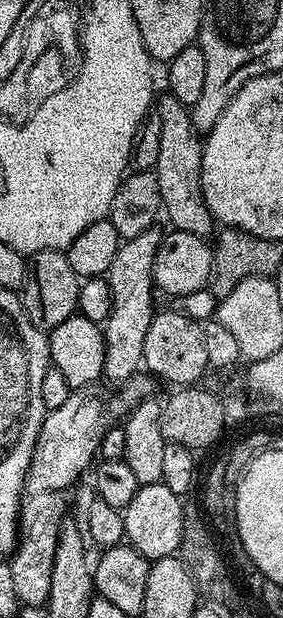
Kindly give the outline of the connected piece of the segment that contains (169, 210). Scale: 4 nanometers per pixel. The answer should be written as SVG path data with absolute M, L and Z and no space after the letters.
M163 93L163 96L161 95L162 94L160 94L157 99L157 114L159 120L163 122L163 124L161 125L161 153L157 153L157 165L154 167L153 170L155 176L157 177L157 185L159 186L159 201L161 204L162 214L165 216L165 219L167 215L168 221L171 222L170 226L174 228L174 230L188 231L189 233L193 233L194 235L202 235L204 237L210 236L210 231L213 230L212 232L214 232L216 230L217 221L215 218L212 217L209 209L205 205L203 194L201 193L201 189L199 188L199 166L201 165L201 157L203 156L203 139L201 138L201 133L196 130L195 126L193 125L190 110L185 104L174 99L174 97L172 97L169 93Z

